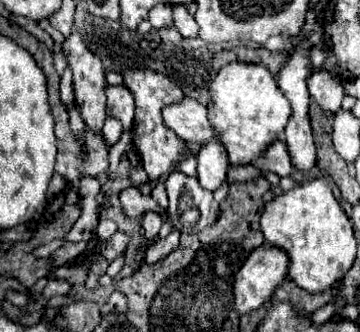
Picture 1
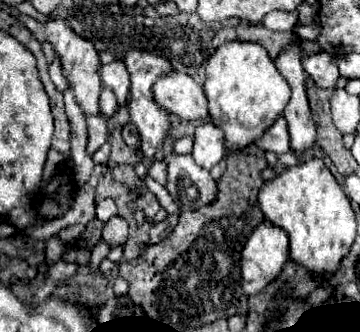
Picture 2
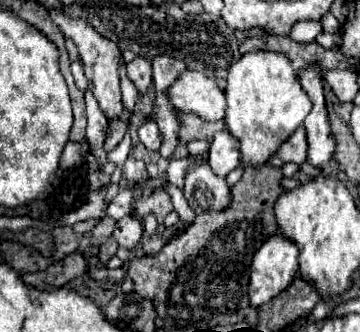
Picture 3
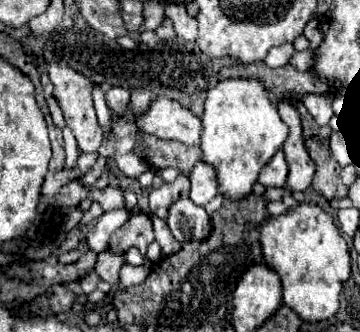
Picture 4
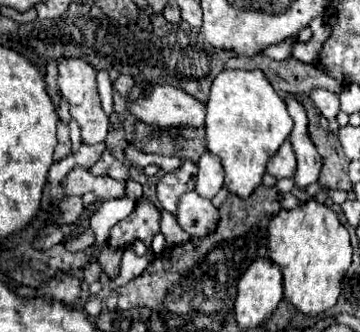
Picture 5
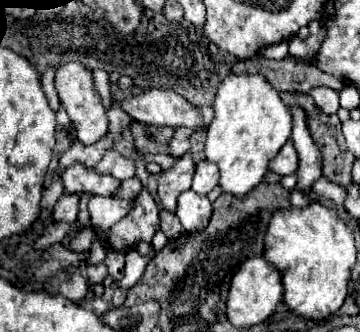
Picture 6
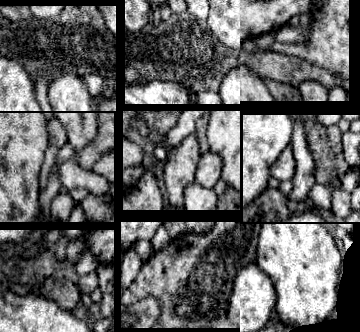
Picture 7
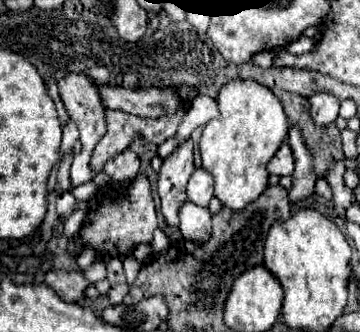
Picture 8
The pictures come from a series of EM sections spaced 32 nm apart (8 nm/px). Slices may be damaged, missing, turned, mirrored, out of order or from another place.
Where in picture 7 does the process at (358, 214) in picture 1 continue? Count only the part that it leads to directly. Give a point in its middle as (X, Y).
(341, 203)

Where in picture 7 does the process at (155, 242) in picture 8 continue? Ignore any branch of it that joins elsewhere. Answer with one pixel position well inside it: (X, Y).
(162, 239)

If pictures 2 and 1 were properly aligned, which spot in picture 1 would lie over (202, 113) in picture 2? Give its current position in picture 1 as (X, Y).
(205, 133)

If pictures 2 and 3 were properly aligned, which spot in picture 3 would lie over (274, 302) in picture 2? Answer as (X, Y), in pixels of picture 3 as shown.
(281, 311)

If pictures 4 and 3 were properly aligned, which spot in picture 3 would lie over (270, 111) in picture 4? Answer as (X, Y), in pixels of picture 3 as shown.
(293, 86)

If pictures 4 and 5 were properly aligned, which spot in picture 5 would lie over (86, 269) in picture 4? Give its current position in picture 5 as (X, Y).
(89, 259)

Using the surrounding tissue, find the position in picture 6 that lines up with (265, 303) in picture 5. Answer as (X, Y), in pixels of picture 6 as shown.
(263, 301)

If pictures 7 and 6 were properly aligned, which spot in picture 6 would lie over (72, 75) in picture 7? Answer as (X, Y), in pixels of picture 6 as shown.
(76, 68)

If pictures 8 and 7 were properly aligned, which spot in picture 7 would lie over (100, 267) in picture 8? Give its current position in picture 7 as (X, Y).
(94, 278)

